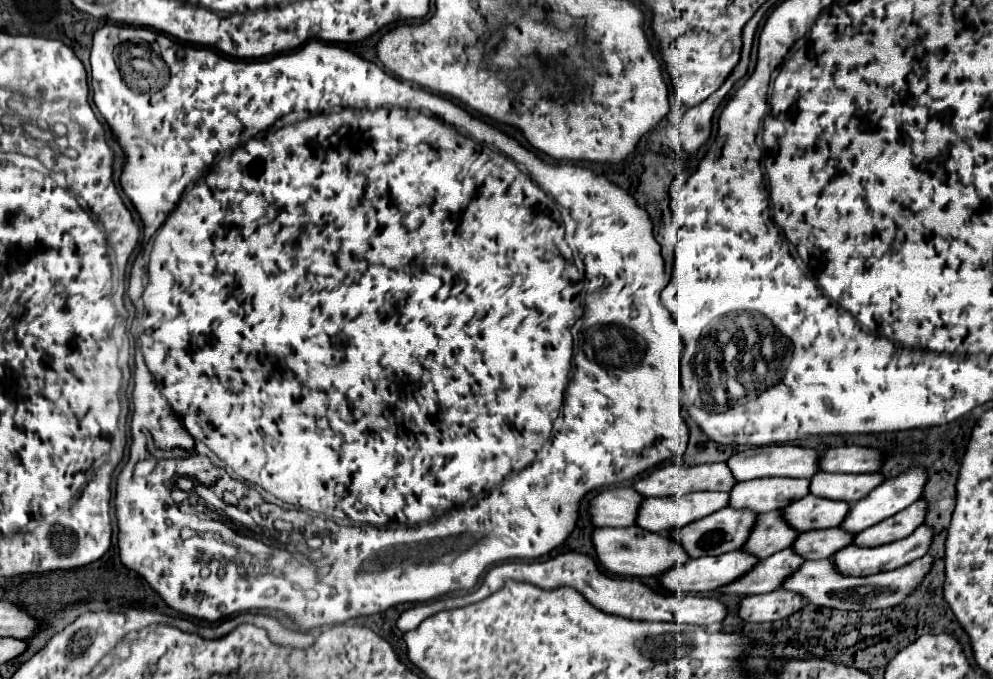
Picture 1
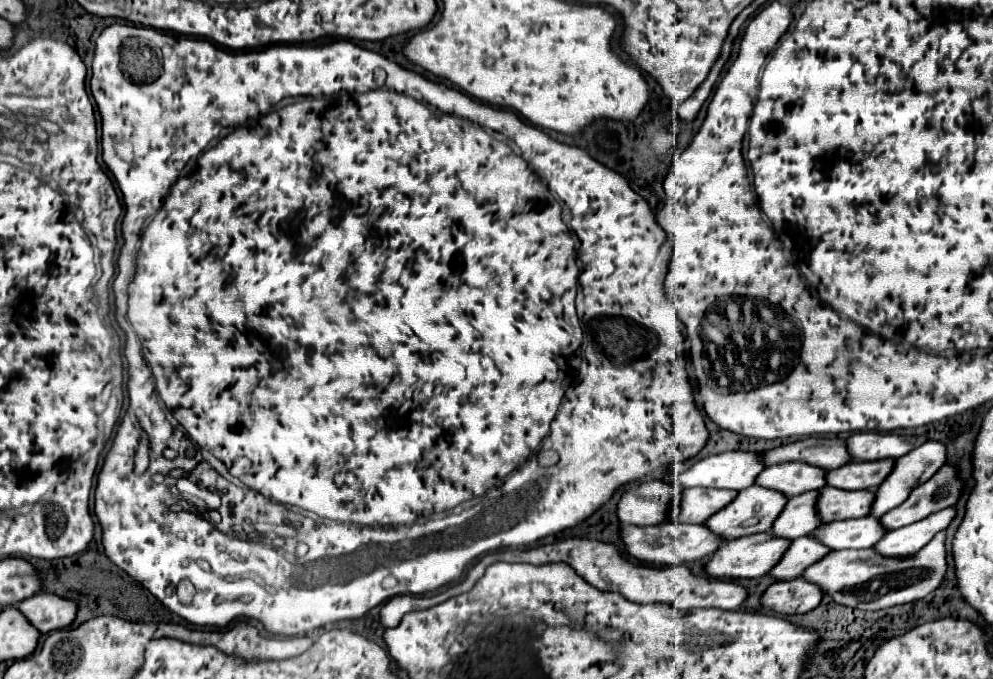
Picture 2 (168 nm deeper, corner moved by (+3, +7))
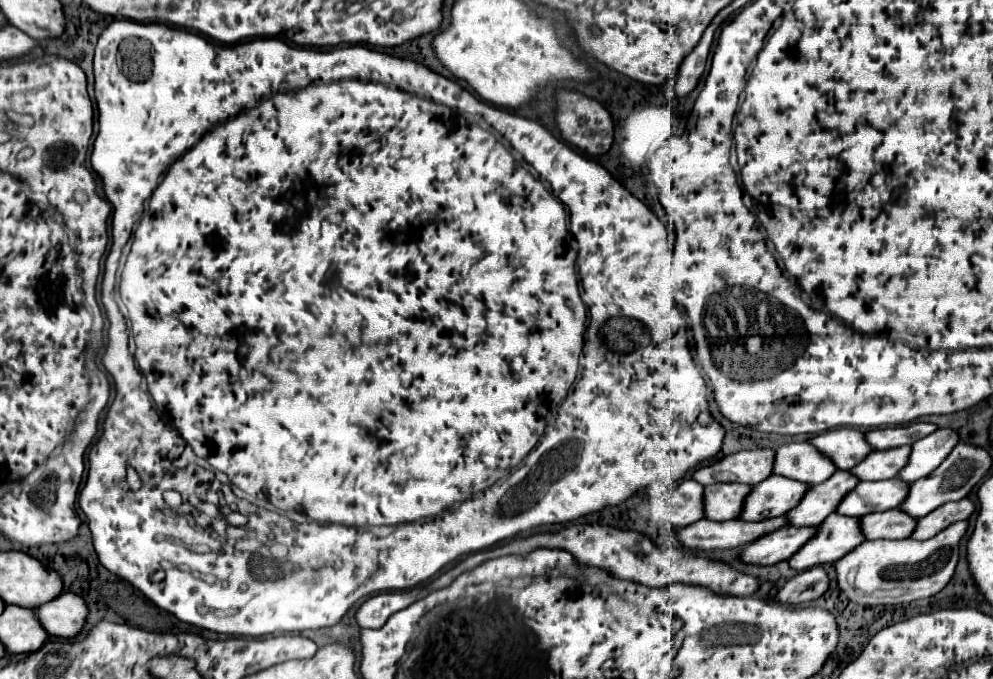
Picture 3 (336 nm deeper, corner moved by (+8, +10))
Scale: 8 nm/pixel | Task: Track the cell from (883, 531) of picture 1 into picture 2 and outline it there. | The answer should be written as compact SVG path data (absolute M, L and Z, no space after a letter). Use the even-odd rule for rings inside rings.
M953 464L941 466L937 474L933 474L927 482L913 488L903 504L883 514L883 526L887 530L897 530L901 526L919 522L947 506L955 506L965 488L965 482L959 478L957 470L959 468Z

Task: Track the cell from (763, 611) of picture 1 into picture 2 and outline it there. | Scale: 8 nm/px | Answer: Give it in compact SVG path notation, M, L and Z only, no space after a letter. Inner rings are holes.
M795 578L795 580L771 584L761 596L761 604L777 614L791 616L817 608L821 598L823 598L823 590L817 584L805 578Z

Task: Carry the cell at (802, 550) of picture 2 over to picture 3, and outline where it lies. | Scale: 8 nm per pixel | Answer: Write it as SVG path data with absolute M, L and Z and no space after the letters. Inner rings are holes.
M832 513L816 527L816 537L806 541L804 547L788 559L788 565L796 571L806 571L810 567L834 563L862 541L864 535L856 517Z

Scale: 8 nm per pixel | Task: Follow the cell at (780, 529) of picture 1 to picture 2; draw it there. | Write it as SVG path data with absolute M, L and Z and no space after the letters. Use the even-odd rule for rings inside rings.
M819 490L789 498L785 510L775 520L771 532L781 538L787 538L787 540L795 540L799 536L811 534L821 524L821 518L815 508L817 498L819 498Z

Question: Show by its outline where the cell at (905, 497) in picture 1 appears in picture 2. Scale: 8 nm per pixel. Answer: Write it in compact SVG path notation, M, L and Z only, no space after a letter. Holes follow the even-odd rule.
M927 440L923 446L911 450L895 462L893 472L877 488L877 500L871 516L881 518L891 508L907 500L909 492L929 480L947 462L947 448L937 440Z

